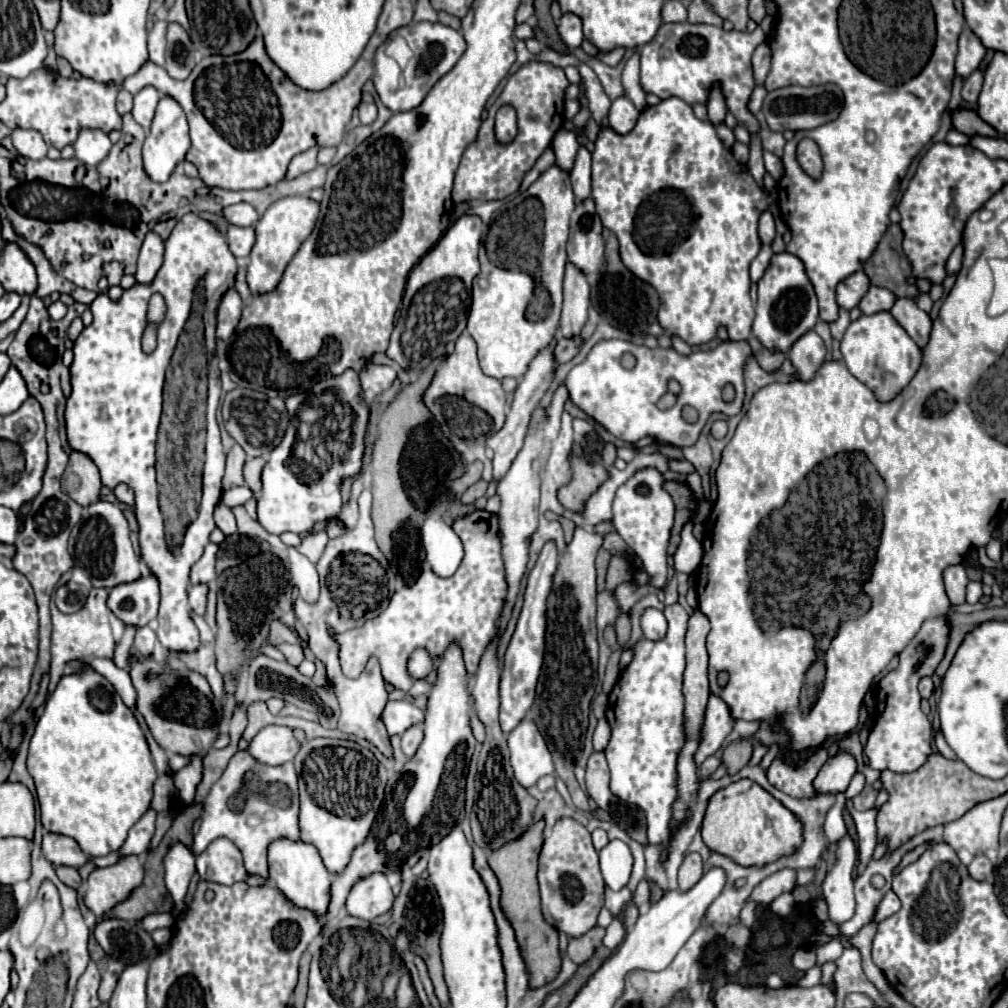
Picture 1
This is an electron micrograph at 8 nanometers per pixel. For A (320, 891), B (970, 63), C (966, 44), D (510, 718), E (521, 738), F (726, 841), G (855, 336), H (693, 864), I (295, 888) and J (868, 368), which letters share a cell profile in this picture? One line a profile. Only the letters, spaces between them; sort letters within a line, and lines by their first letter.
A I
B C
D
E
F
G J
H

